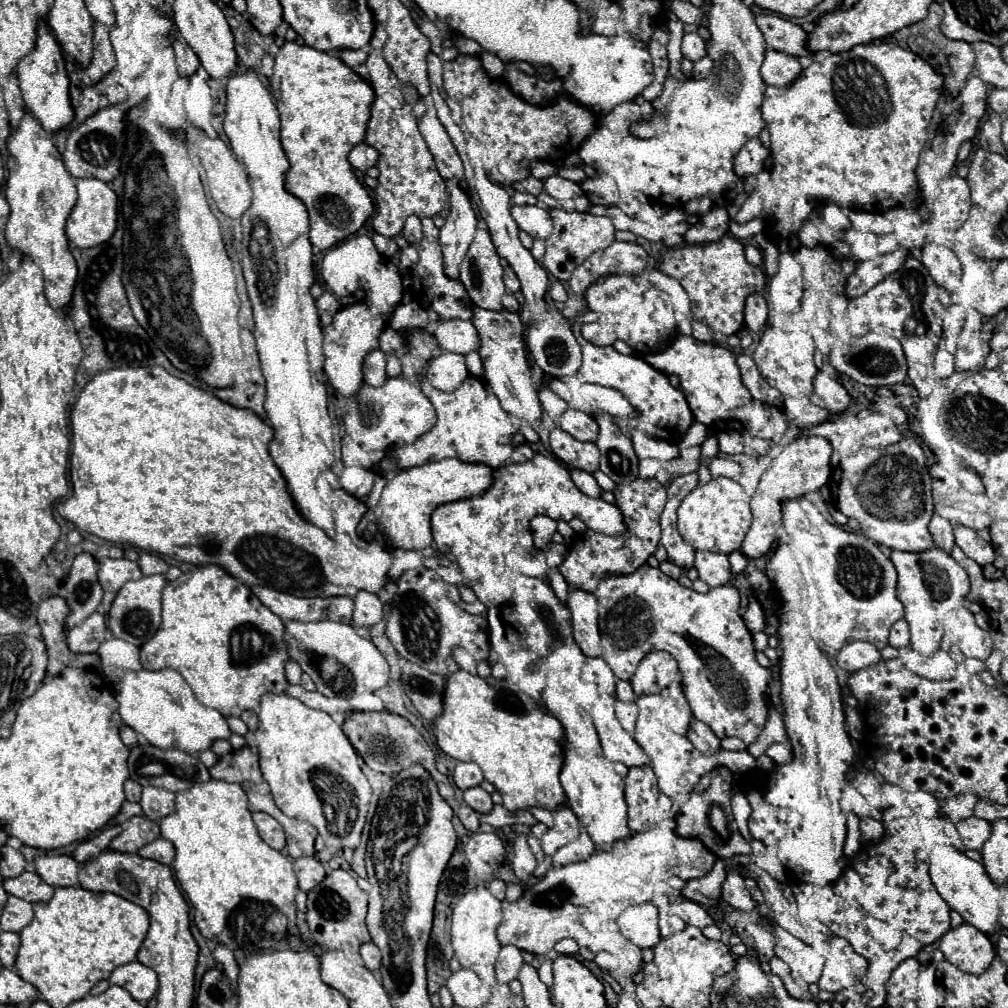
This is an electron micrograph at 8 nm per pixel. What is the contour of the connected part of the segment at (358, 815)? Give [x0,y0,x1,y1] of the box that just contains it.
[254,693,372,851]

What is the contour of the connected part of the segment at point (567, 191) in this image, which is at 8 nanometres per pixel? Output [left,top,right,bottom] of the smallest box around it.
[542,175,590,211]

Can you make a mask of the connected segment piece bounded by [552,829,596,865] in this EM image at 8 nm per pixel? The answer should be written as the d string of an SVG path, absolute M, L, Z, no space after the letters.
M582 829L574 839L570 839L564 847L560 847L554 855L552 855L552 861L554 865L566 865L566 863L572 863L572 861L580 861L580 859L586 859L588 855L592 855L596 851L596 845L594 841L588 837L588 833Z

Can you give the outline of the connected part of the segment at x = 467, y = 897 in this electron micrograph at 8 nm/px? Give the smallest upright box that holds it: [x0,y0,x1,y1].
[450,885,512,997]

